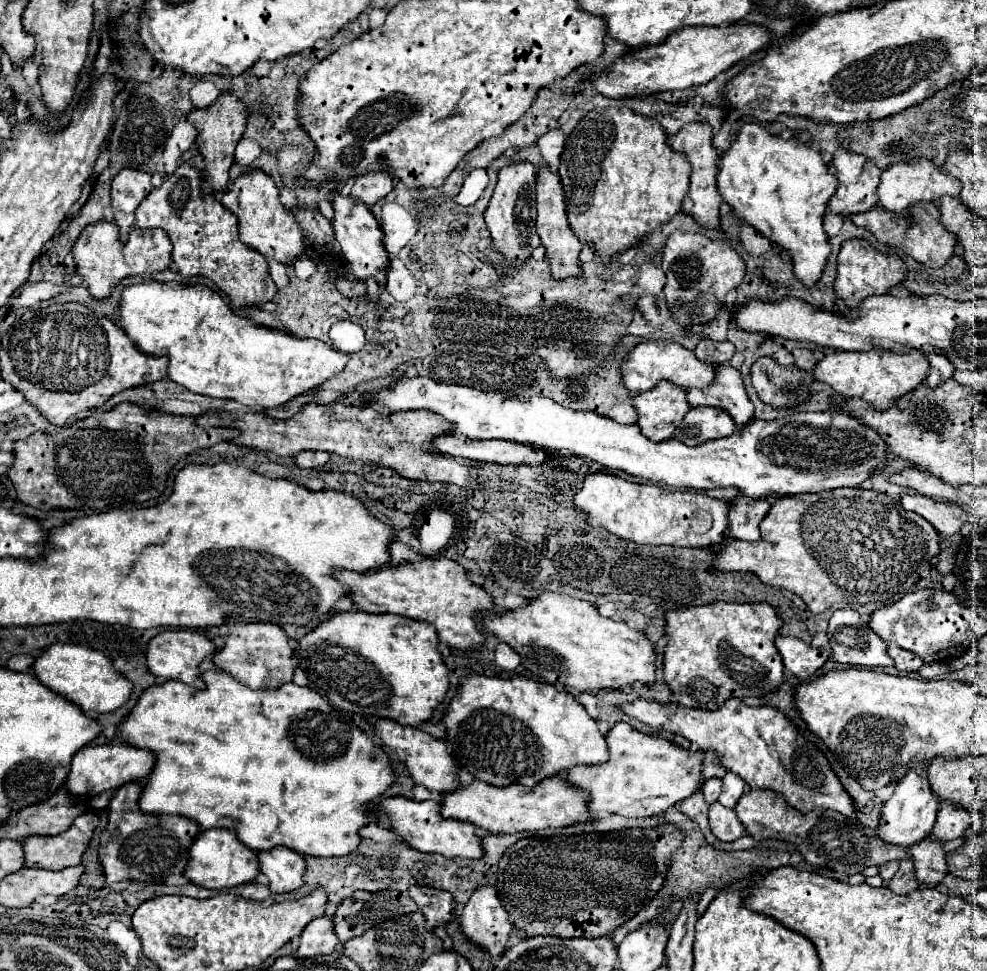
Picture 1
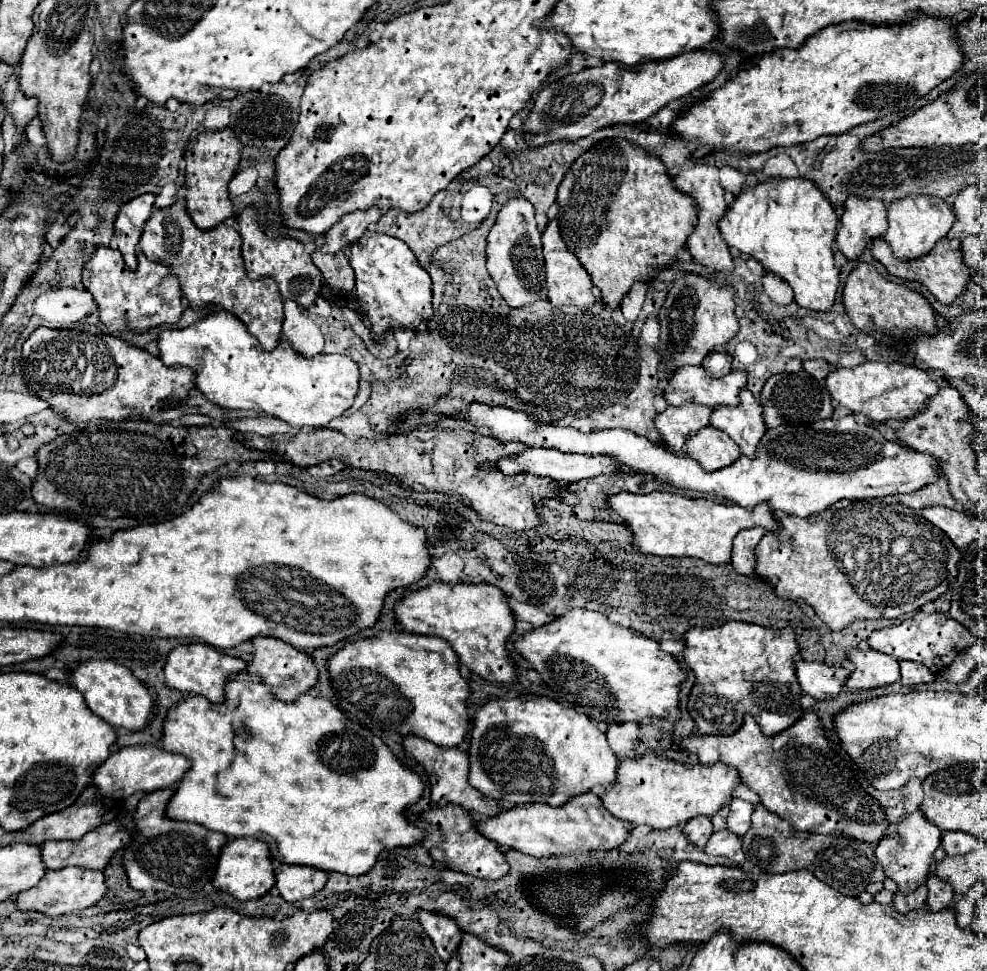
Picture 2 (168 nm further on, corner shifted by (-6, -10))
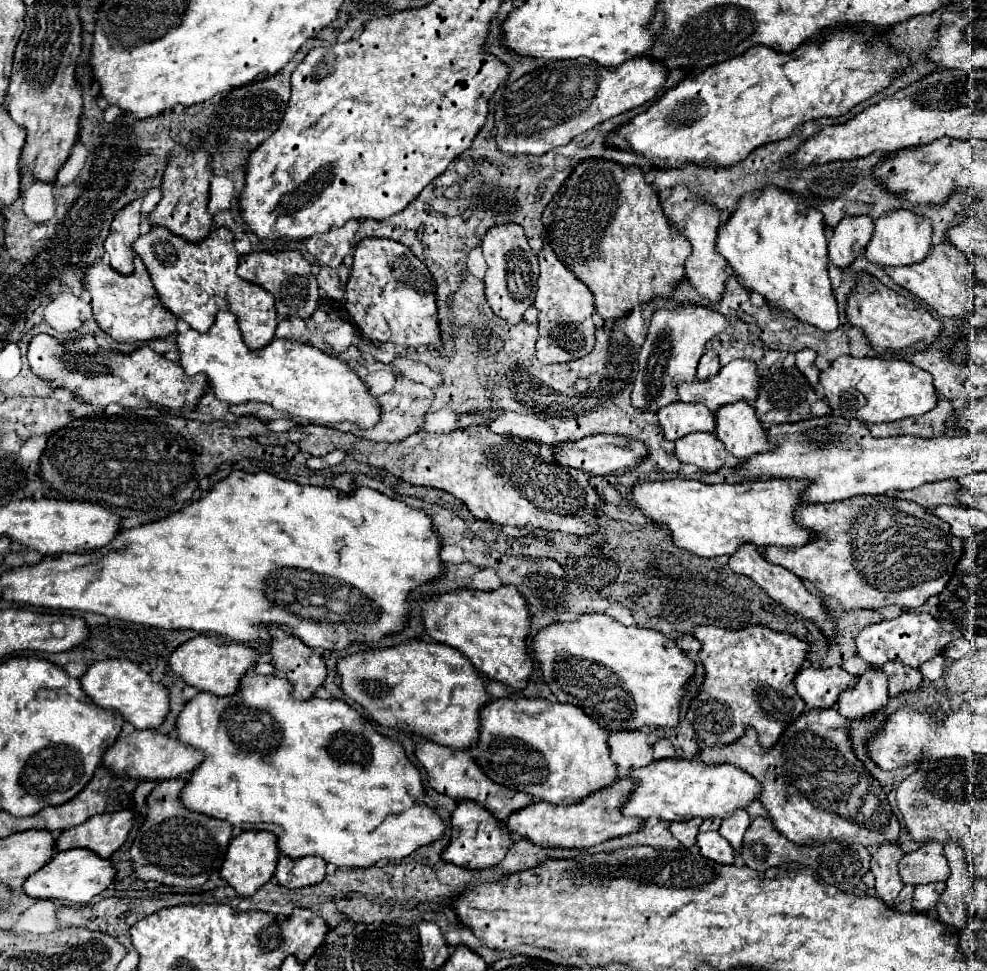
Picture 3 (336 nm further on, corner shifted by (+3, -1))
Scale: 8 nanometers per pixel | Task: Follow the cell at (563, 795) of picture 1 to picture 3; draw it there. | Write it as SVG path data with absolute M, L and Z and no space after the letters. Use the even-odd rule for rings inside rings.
M622 778L608 788L596 790L588 794L588 798L570 804L570 806L554 806L548 802L534 802L522 810L512 812L504 826L526 840L530 840L538 848L590 848L602 844L610 838L618 838L630 832L636 832L644 820L622 816L622 806L628 794L632 792L632 780Z

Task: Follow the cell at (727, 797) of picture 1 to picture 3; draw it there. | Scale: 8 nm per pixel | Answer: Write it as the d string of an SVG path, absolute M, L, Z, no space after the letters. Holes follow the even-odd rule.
M732 812L732 816L728 816L728 820L722 820L720 826L720 834L734 846L734 850L740 850L742 844L742 836L750 826L750 816L748 812Z

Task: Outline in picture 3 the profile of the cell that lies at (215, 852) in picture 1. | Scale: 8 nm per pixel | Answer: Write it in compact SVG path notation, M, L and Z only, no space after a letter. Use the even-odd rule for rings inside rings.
M244 830L230 840L220 868L220 876L236 890L238 896L252 896L260 886L264 886L272 878L278 862L278 854L280 852L276 848L276 836L272 832Z

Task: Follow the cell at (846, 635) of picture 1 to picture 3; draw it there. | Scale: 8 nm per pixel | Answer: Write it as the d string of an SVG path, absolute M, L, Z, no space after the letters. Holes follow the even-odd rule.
M868 668L852 688L846 688L838 700L838 712L844 718L862 718L888 704L888 678L882 668Z

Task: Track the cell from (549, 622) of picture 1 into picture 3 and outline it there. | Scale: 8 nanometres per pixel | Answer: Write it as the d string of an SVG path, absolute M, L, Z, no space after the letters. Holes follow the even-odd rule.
M604 612L584 614L572 622L544 626L532 640L532 652L554 696L562 704L574 704L582 708L592 720L610 732L638 730L646 726L676 726L684 684L694 674L694 662L670 638L656 630L624 626Z

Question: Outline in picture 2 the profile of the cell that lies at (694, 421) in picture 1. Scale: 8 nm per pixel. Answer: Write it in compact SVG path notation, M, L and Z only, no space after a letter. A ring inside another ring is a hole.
M705 427L701 433L689 437L685 443L685 455L695 459L705 471L717 471L741 457L741 451L727 433L721 433L719 429Z

